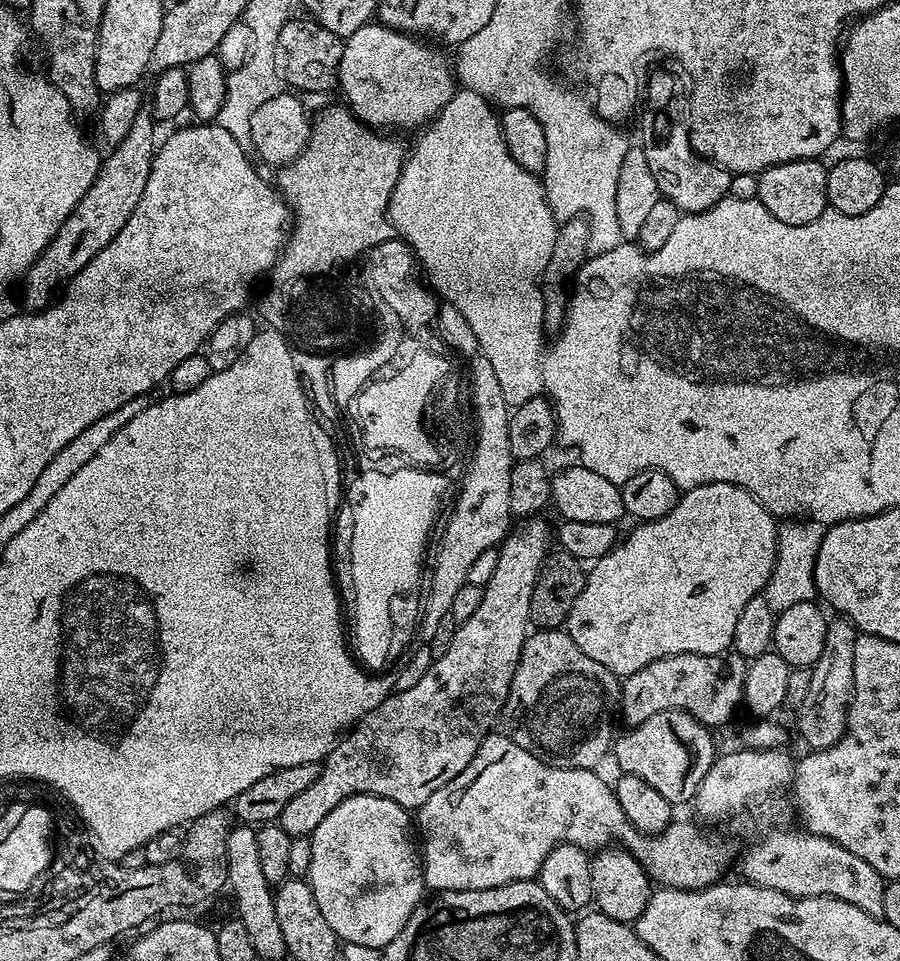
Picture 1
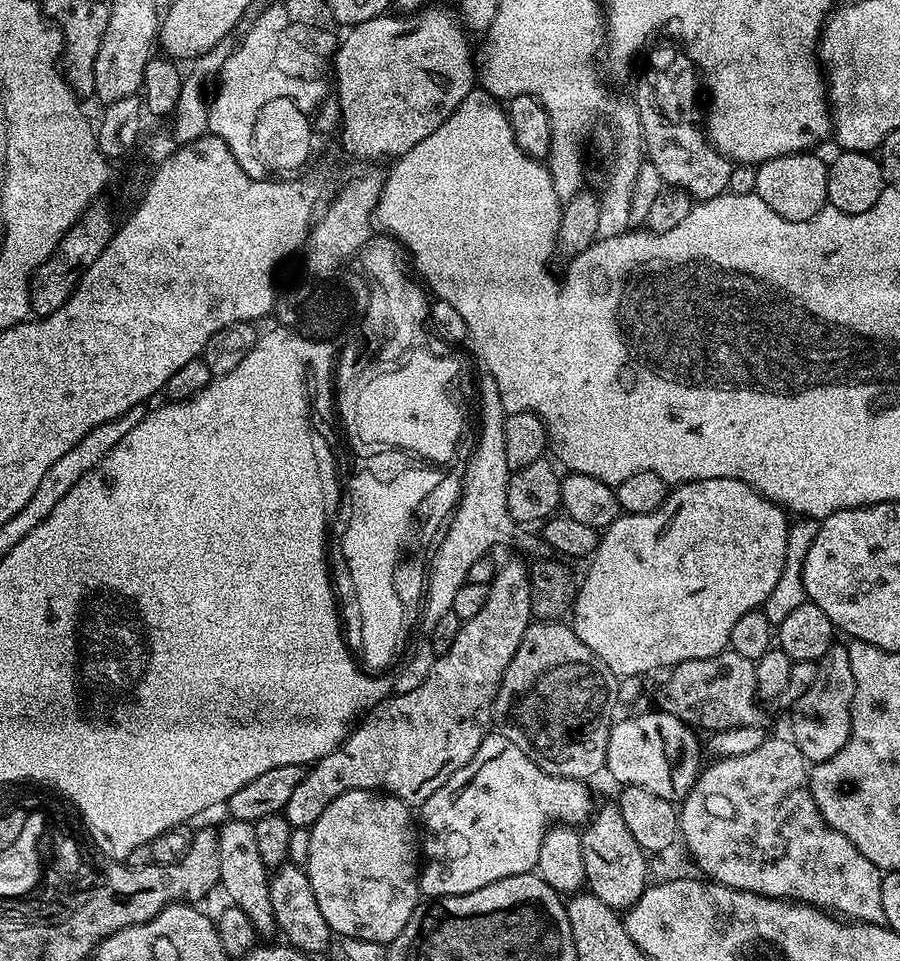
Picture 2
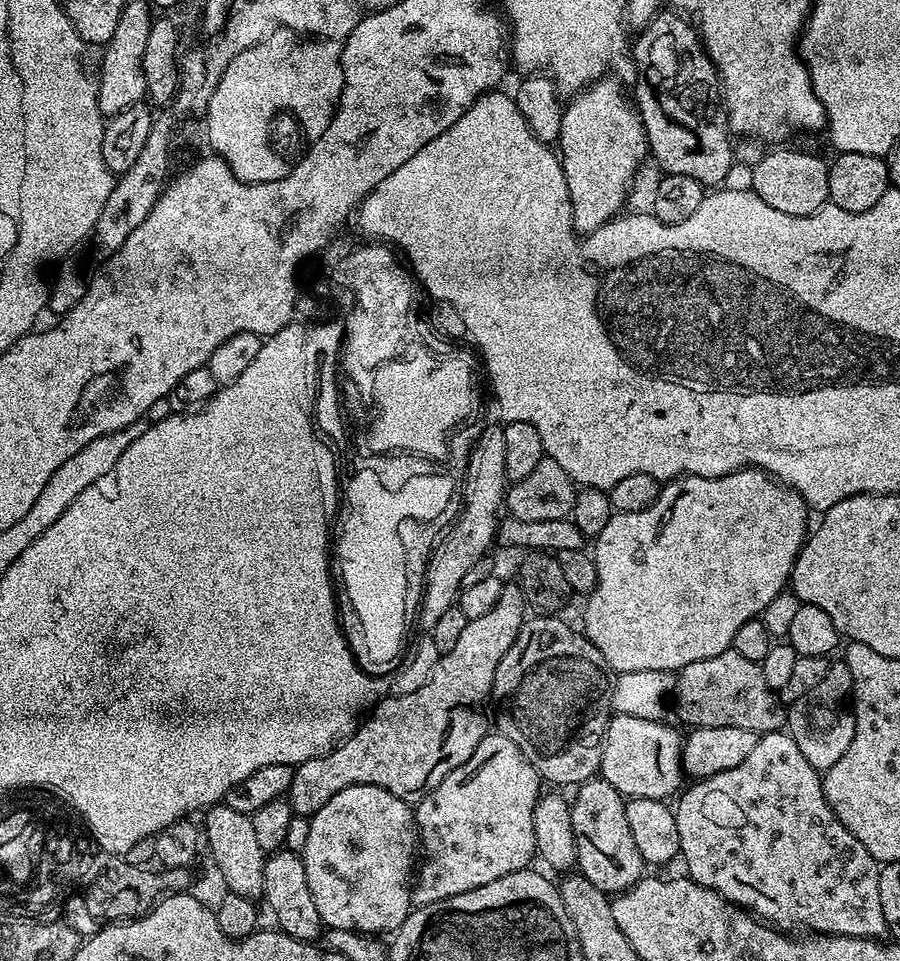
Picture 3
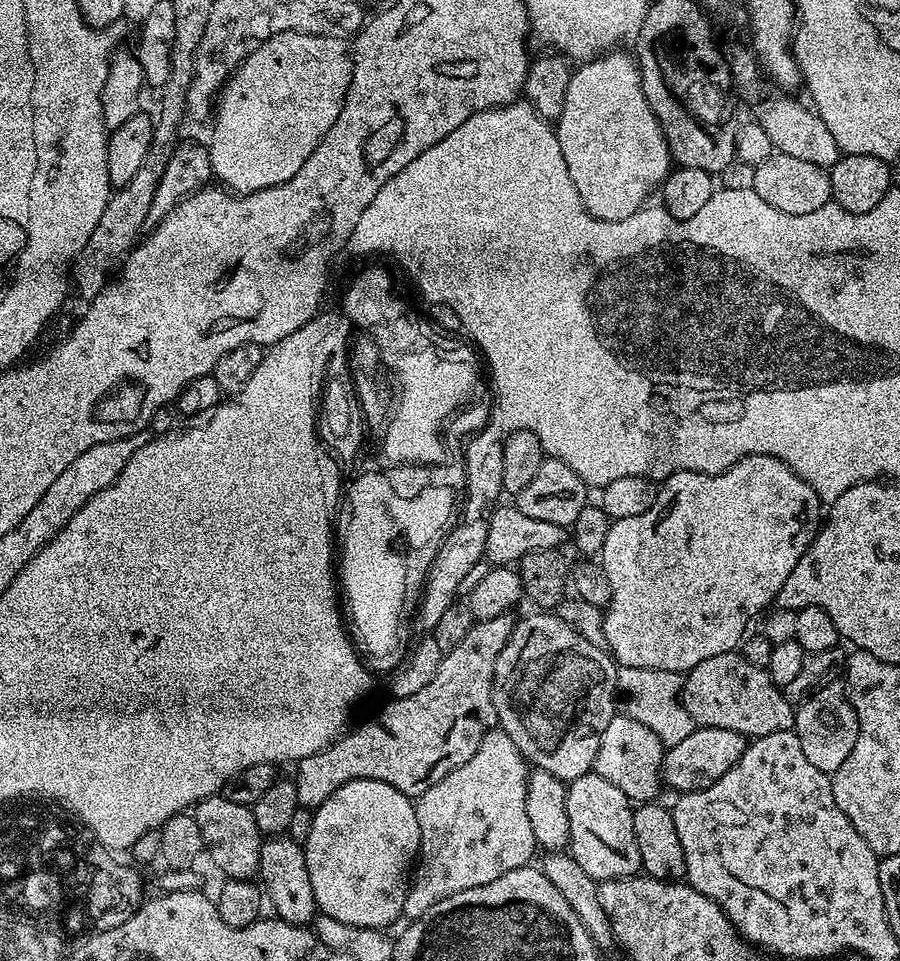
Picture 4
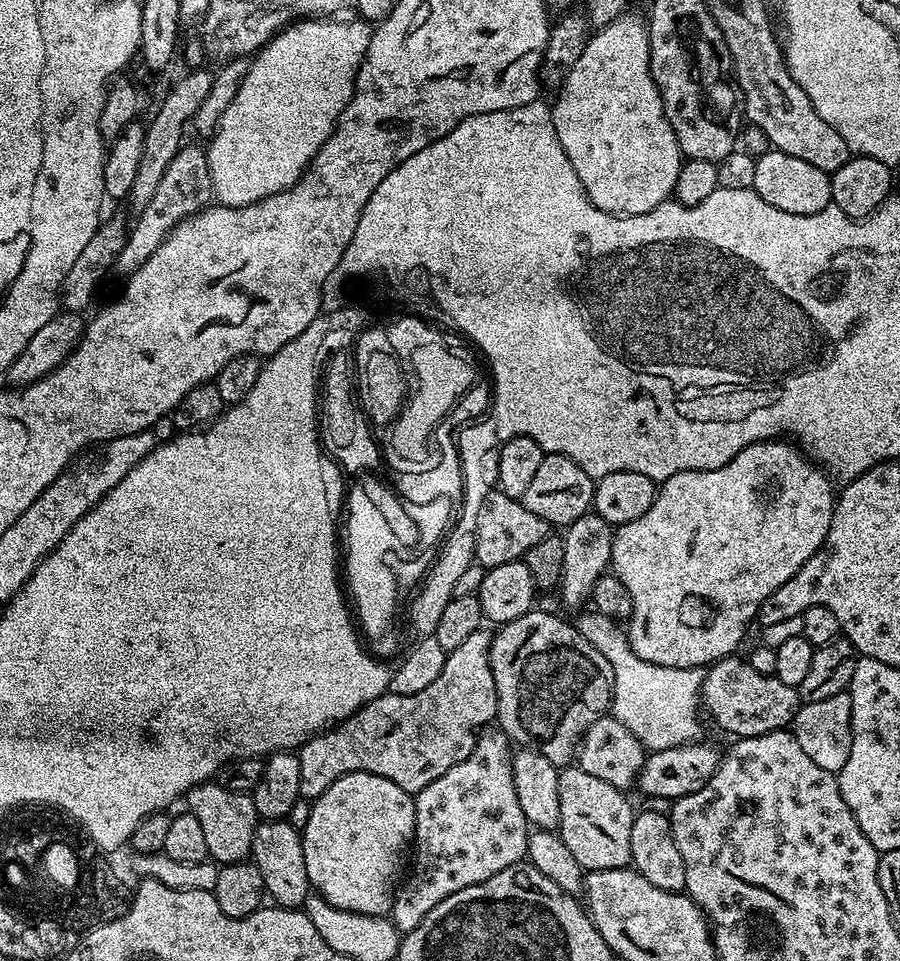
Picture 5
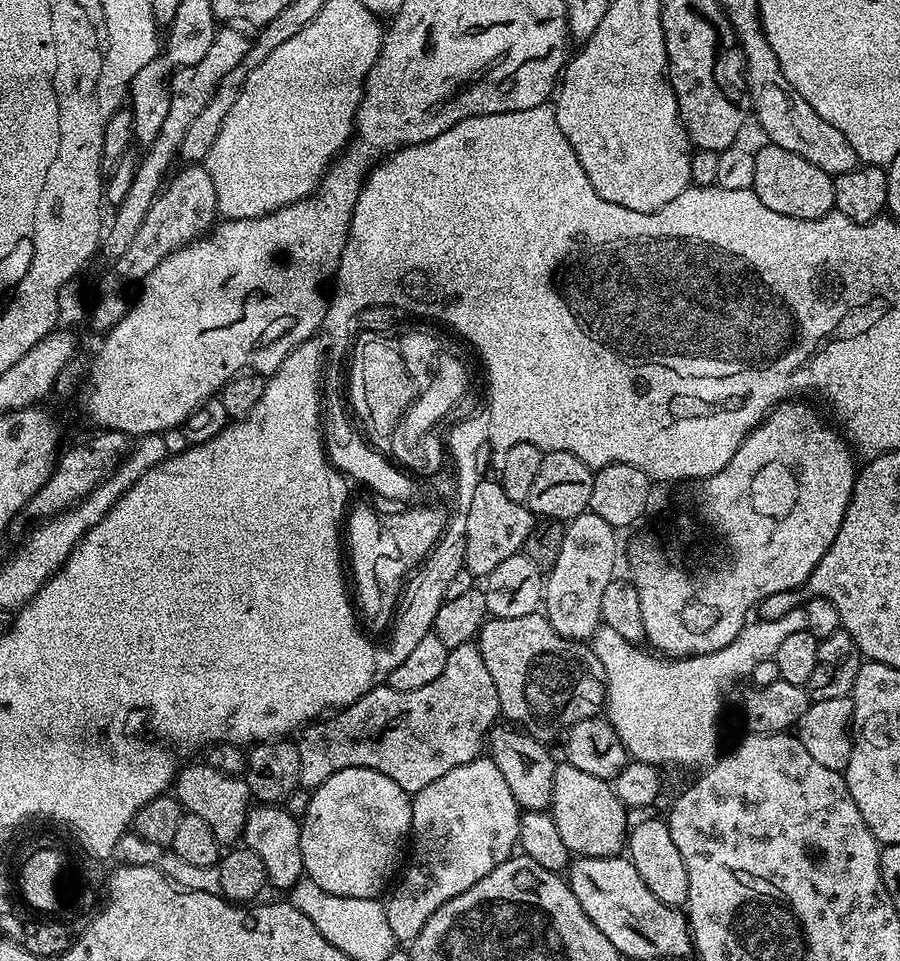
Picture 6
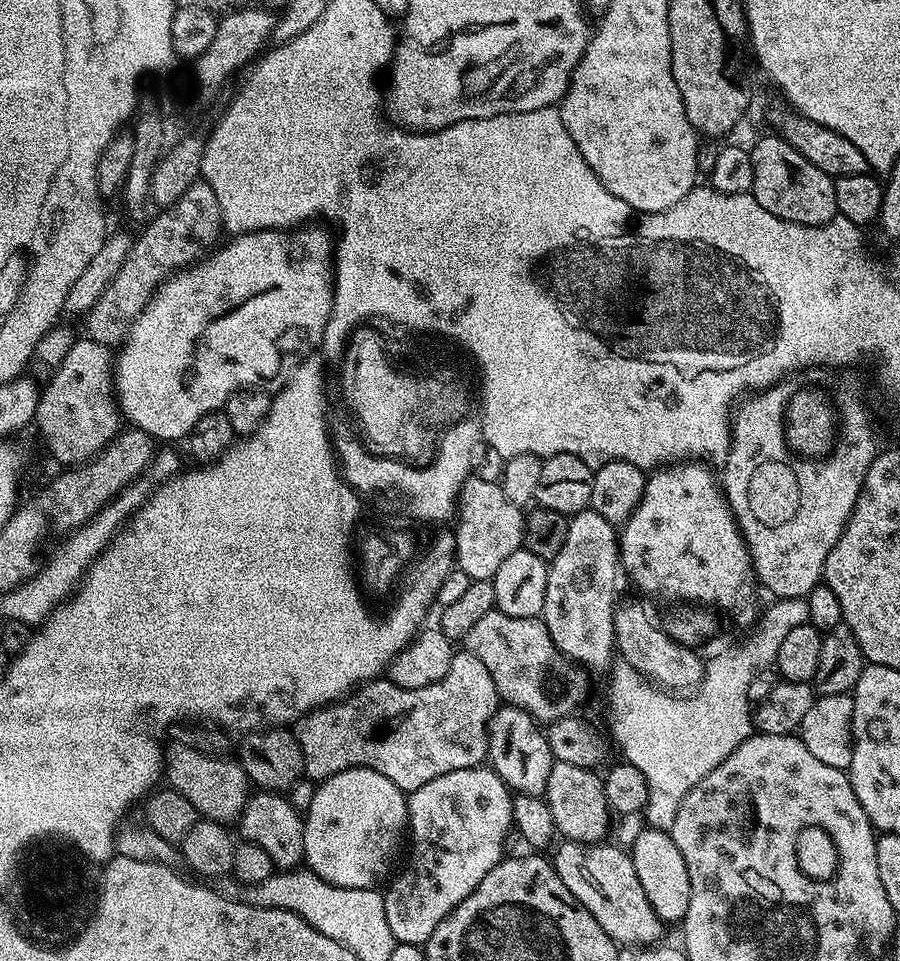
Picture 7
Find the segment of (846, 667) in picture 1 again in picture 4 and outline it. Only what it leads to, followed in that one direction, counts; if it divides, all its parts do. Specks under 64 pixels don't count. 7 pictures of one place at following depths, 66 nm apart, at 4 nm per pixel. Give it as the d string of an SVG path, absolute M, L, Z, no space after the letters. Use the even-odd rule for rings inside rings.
M837 678L816 689L811 696L799 701L796 708L794 731L798 742L802 742L802 751L810 758L813 766L829 774L836 772L846 758L850 758L850 750L854 750L854 742L858 742L858 714L854 710L851 699L846 695L846 684Z

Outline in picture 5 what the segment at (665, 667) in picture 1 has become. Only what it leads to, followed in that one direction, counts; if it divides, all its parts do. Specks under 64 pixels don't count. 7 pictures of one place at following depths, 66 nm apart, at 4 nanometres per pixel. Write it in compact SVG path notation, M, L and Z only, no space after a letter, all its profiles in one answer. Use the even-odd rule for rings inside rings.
M733 654L725 660L717 660L715 664L707 665L704 681L700 687L700 703L703 711L712 715L712 720L724 732L729 732L732 738L746 736L761 736L787 729L800 707L799 691L776 676L758 674L747 659Z

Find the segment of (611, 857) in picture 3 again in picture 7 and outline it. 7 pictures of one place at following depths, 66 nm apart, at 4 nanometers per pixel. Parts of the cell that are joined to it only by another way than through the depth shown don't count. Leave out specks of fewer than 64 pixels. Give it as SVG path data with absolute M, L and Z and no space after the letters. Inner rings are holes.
M556 760L550 770L544 799L554 814L557 833L564 840L573 840L579 844L598 844L609 835L614 816L606 802L603 779L591 768L570 766L570 762Z

